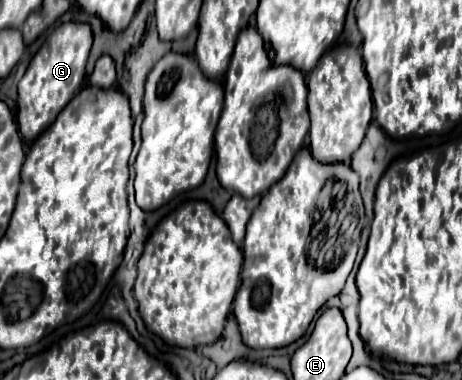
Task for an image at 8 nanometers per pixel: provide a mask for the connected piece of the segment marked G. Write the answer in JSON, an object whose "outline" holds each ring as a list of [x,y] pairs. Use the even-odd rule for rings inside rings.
{"outline":[[[68,22],[58,26],[32,58],[26,74],[18,82],[18,130],[26,142],[36,140],[54,124],[58,112],[76,96],[84,84],[86,60],[92,46],[92,30],[88,24]]]}

